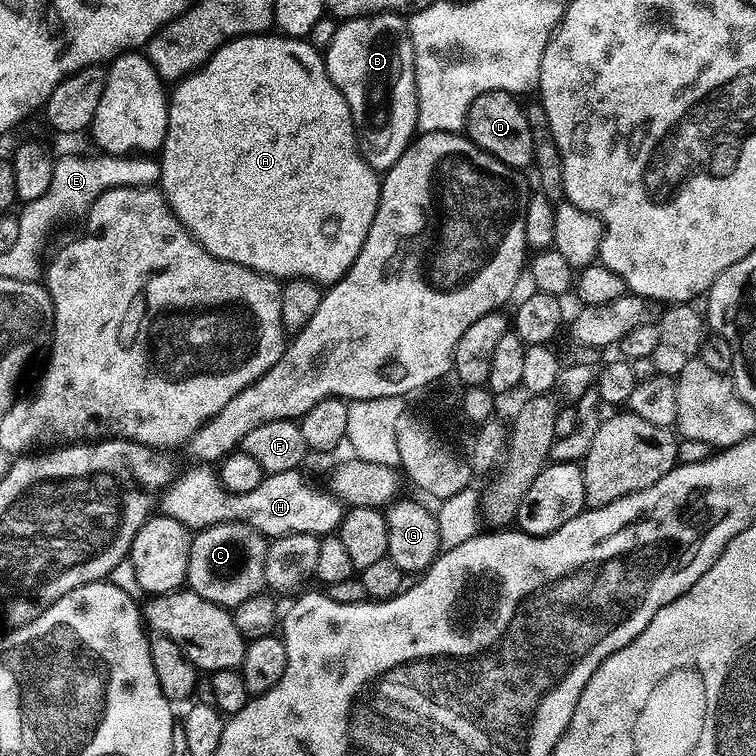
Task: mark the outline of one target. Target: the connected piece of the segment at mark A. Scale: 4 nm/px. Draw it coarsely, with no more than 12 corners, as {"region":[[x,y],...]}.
{"region":[[307,39],[168,97],[158,184],[210,254],[337,284],[381,177]]}

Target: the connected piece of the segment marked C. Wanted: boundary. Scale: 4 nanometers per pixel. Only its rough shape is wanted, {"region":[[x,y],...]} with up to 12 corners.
{"region":[[250,524],[193,535],[187,587],[235,610],[261,595],[269,541]]}

